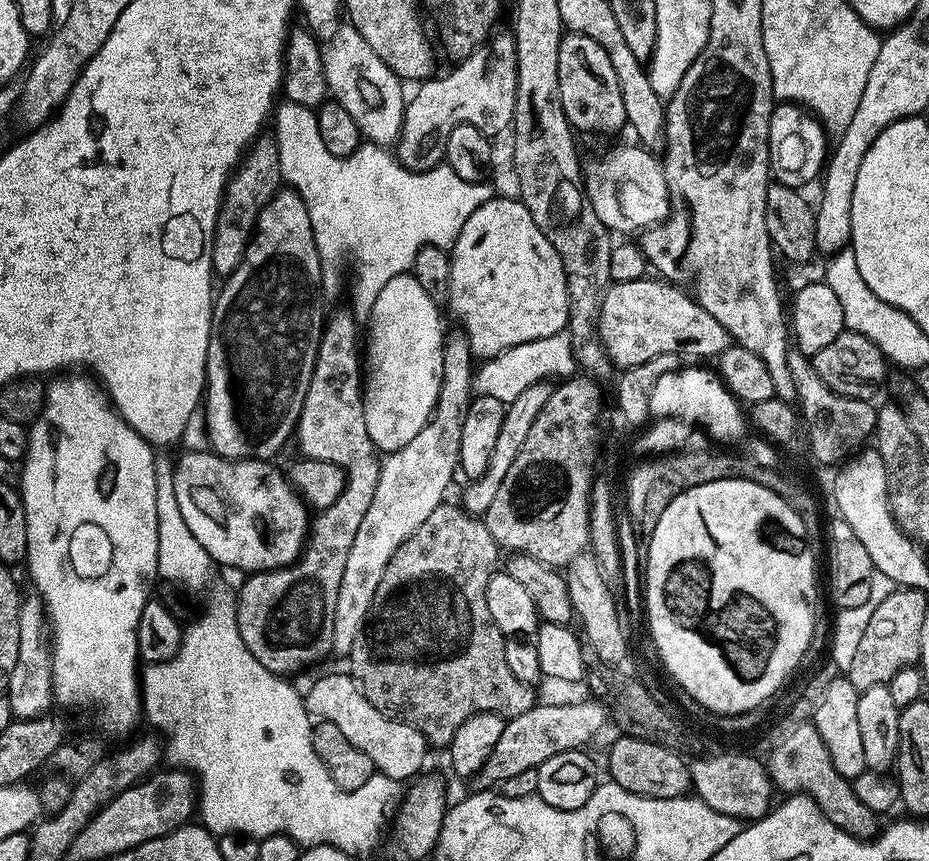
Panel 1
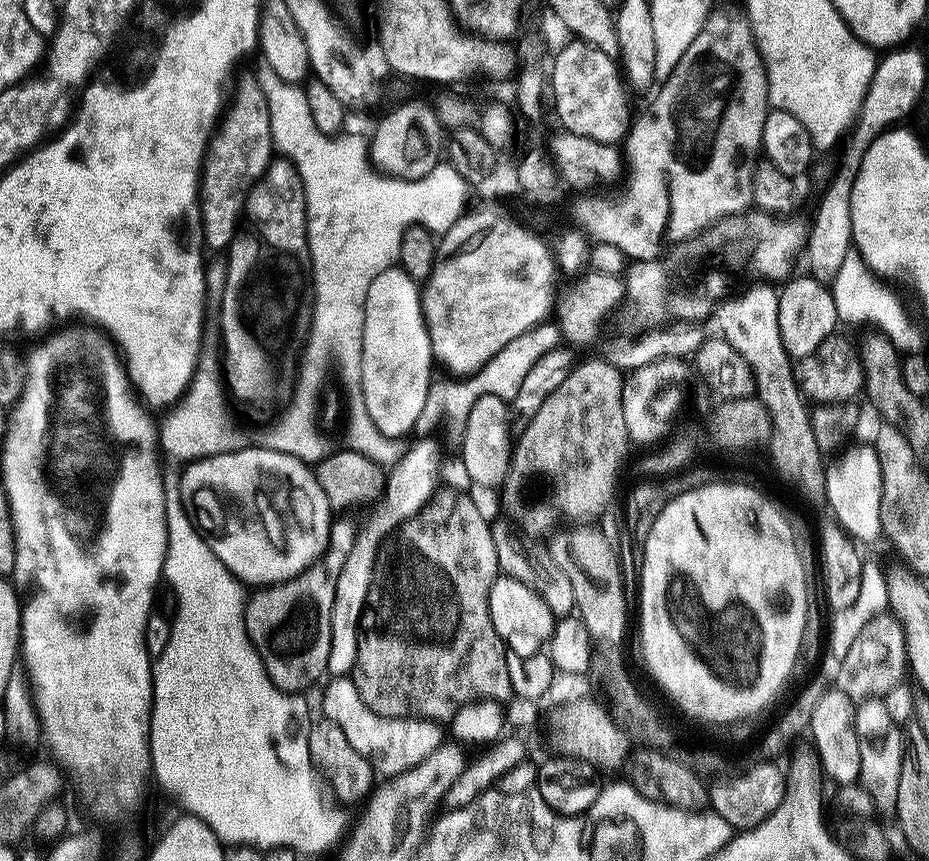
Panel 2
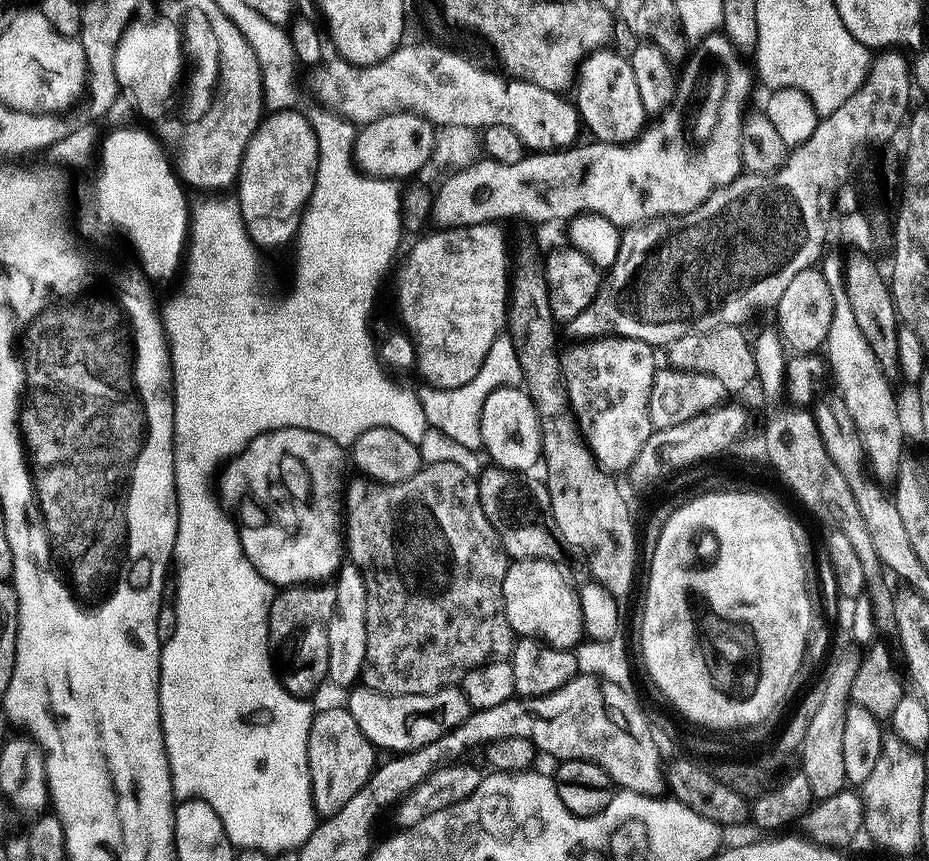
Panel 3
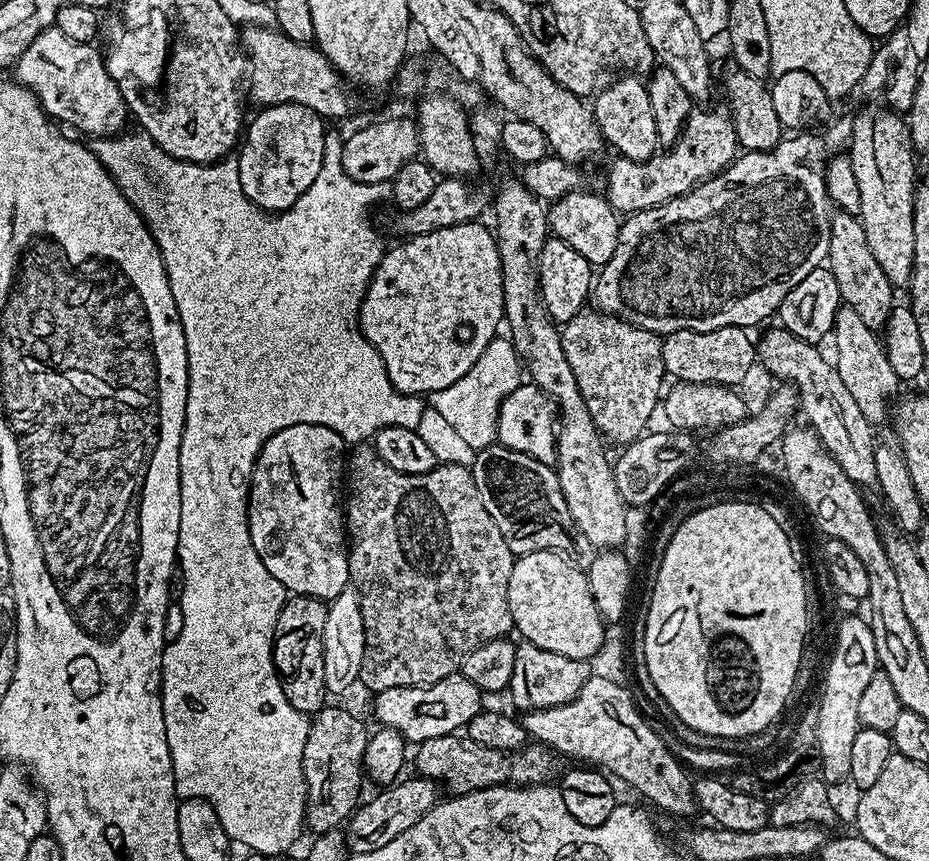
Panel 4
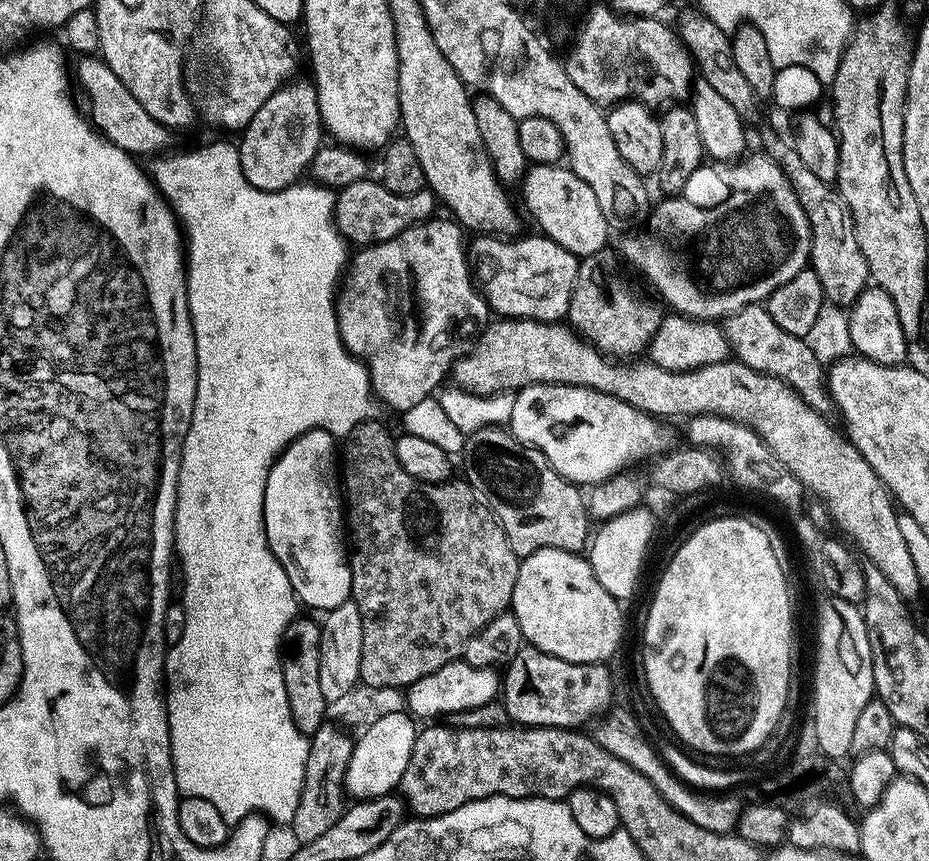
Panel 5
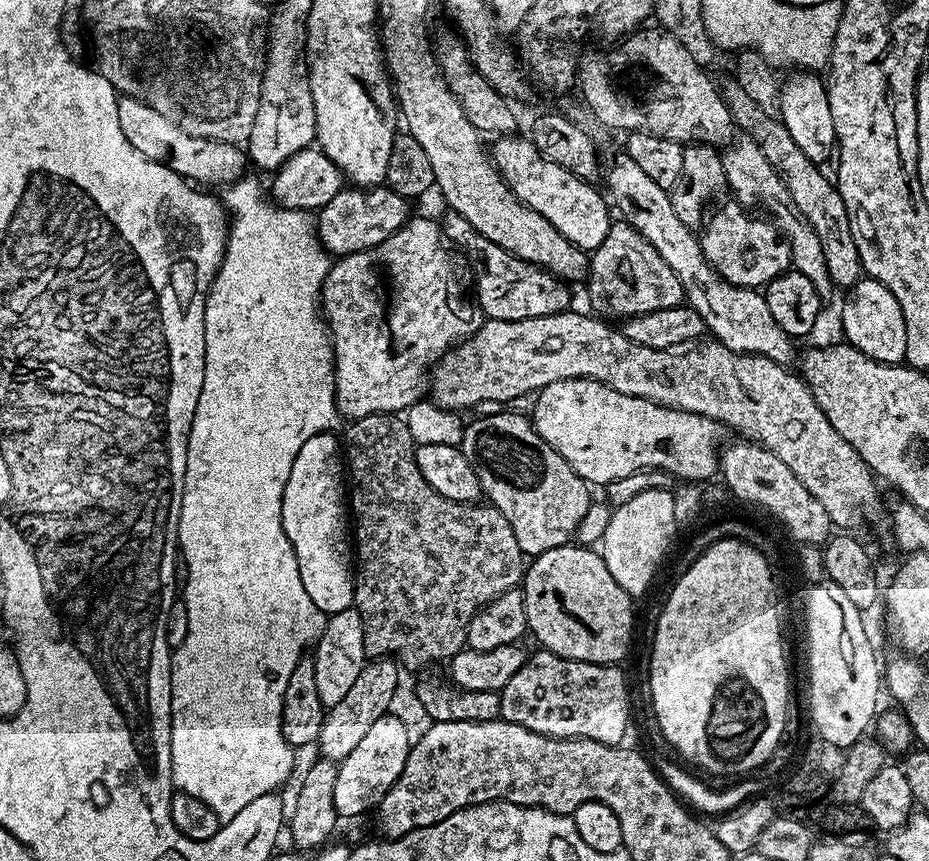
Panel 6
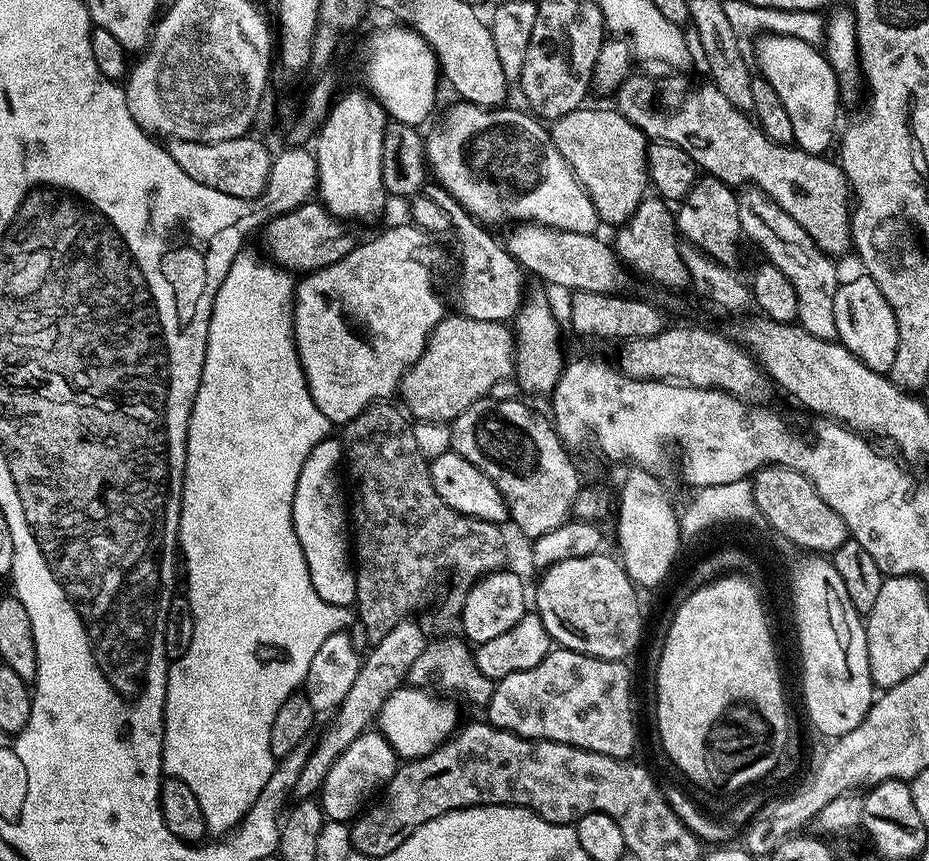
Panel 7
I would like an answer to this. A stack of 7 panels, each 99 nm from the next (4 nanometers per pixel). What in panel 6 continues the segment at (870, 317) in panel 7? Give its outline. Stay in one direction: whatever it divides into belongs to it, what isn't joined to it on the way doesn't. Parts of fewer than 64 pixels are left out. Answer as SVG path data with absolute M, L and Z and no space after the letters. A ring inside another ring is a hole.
M861 278L853 288L847 289L844 305L840 308L843 339L878 364L904 364L906 354L906 322L898 298L882 282Z

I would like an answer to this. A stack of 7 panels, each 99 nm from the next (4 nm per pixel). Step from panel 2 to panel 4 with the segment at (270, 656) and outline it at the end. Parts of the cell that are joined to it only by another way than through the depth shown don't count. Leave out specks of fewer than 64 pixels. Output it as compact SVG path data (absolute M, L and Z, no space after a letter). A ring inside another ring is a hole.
M297 596L285 599L284 608L278 614L277 637L272 641L272 661L276 671L283 677L286 702L294 710L305 714L315 714L325 707L326 666L324 665L324 631L328 604L315 600L313 596Z

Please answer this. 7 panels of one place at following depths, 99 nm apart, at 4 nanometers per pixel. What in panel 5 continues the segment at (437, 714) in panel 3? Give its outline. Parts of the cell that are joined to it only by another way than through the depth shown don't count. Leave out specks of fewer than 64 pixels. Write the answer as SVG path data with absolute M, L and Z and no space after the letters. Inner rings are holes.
M461 658L450 661L446 666L434 670L434 674L426 674L426 678L418 678L418 682L408 685L406 708L413 717L432 722L437 718L450 718L456 712L474 710L478 706L491 704L501 692L502 676L497 669L472 666L470 662Z

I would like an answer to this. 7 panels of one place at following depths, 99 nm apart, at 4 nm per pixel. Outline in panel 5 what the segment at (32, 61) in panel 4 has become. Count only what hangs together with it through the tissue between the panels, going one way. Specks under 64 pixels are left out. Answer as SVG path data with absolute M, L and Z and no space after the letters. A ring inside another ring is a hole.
M85 56L79 62L81 64L74 68L74 76L75 79L76 76L80 79L81 86L88 94L88 104L92 107L90 120L99 131L120 148L137 155L146 152L160 154L173 147L173 129L148 114L146 107L134 98L134 94L122 84L122 78L118 78L118 74L114 74L114 70L110 70L110 66L103 59Z

